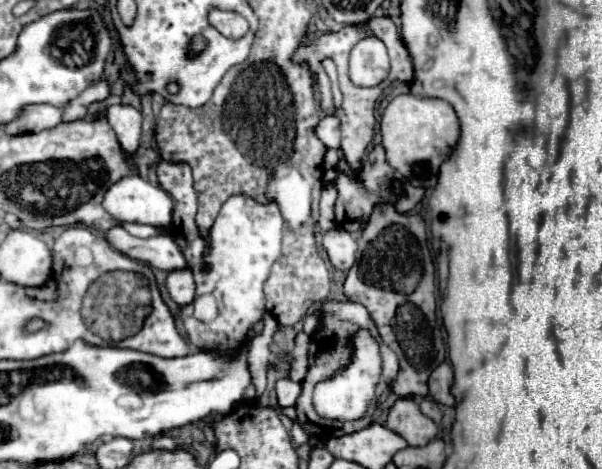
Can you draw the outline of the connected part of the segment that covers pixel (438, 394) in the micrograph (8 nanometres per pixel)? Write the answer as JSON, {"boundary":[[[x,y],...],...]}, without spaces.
{"boundary":[[[440,363],[440,367],[436,367],[428,379],[428,387],[430,387],[430,395],[436,403],[440,405],[454,405],[454,397],[450,393],[454,375],[452,375],[452,367],[448,363]]]}

